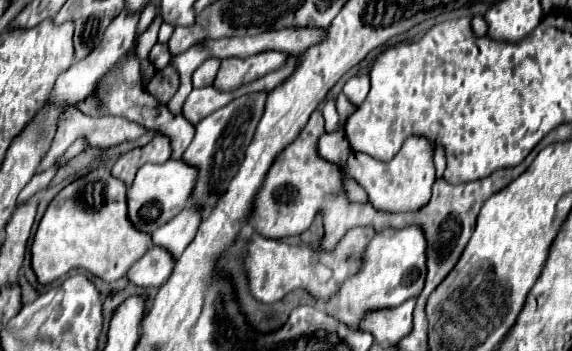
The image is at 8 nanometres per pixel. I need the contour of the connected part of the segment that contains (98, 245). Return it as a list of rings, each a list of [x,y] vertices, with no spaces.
[[[96,167],[58,193],[48,205],[32,243],[32,267],[40,283],[48,285],[72,269],[86,269],[110,283],[124,277],[130,265],[144,257],[152,247],[152,235],[140,233],[128,221],[126,191],[128,187],[120,179],[104,167]]]

